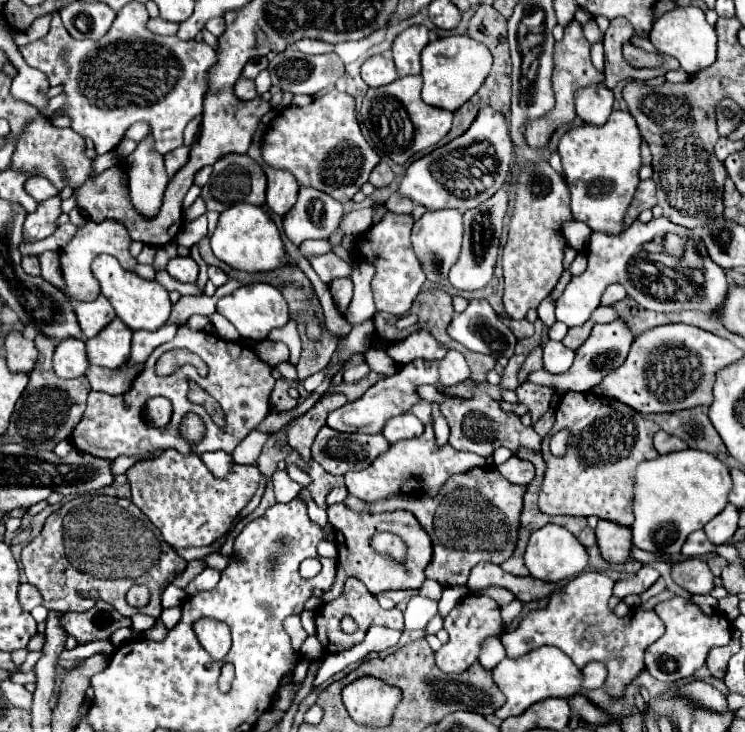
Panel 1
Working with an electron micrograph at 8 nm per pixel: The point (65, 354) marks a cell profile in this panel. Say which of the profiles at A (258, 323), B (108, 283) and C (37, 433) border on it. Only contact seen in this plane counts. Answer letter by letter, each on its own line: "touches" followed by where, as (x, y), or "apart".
A: apart
B: apart
C: touches (55, 373)

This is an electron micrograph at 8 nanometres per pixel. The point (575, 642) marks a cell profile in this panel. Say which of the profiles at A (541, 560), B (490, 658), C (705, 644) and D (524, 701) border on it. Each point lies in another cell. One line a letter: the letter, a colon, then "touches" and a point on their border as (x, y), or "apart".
A: touches (578, 574)
B: touches (503, 647)
C: touches (657, 639)
D: touches (548, 645)

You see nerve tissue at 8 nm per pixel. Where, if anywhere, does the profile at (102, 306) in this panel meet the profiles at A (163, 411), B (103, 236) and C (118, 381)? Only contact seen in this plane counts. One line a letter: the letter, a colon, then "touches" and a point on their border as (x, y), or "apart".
A: apart
B: touches (88, 300)
C: apart

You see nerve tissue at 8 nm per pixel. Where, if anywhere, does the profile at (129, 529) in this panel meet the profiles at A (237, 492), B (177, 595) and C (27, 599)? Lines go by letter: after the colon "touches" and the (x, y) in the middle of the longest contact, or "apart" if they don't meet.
A: touches (152, 523)
B: touches (160, 595)
C: touches (38, 589)

